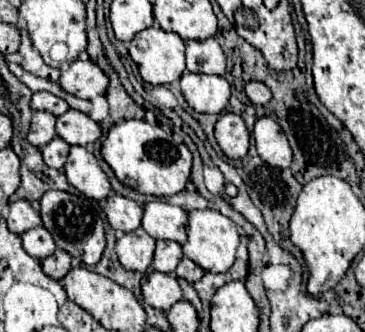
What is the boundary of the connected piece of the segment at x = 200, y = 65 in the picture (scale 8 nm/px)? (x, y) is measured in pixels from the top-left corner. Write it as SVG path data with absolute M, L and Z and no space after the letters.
M216 38L188 40L186 42L186 68L194 74L218 74L226 72L226 56Z

